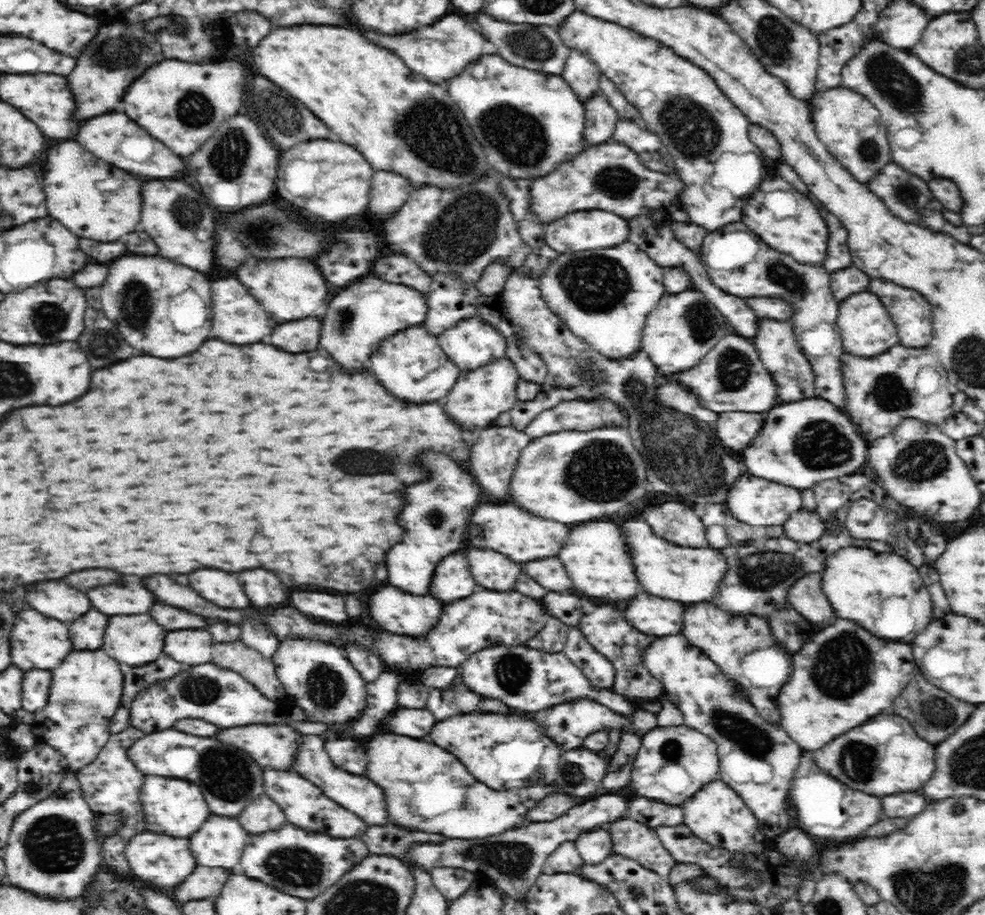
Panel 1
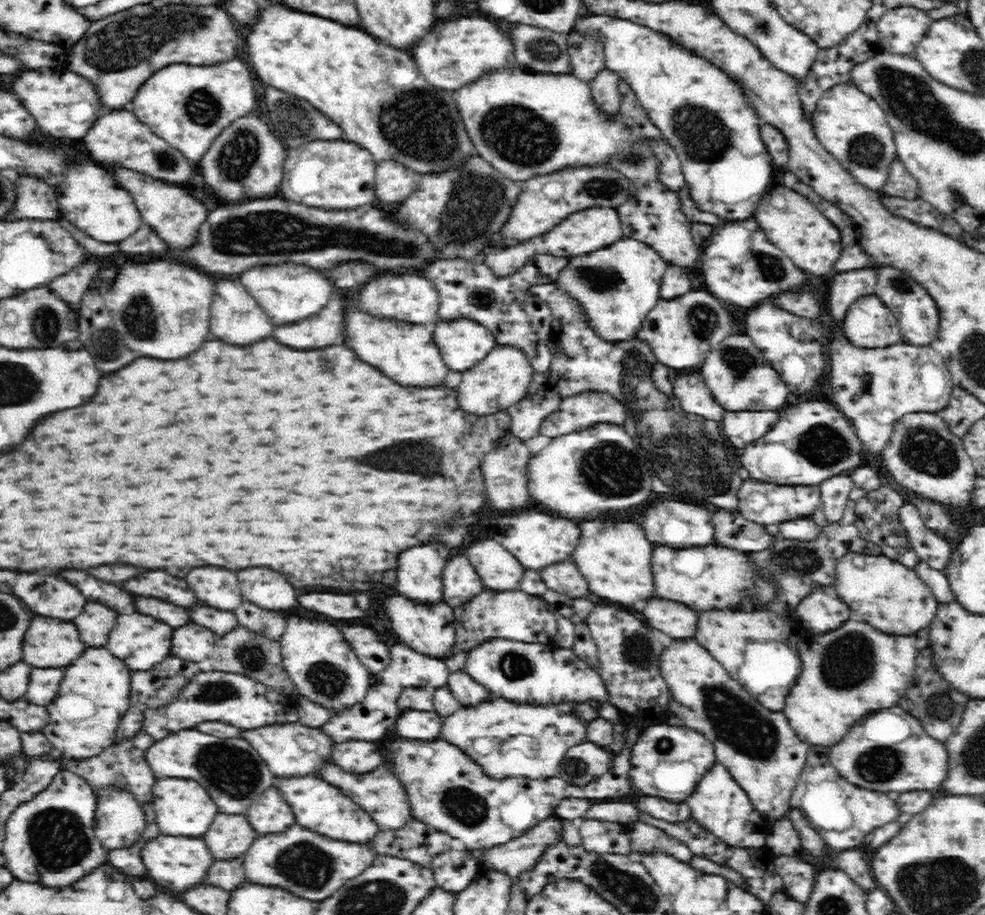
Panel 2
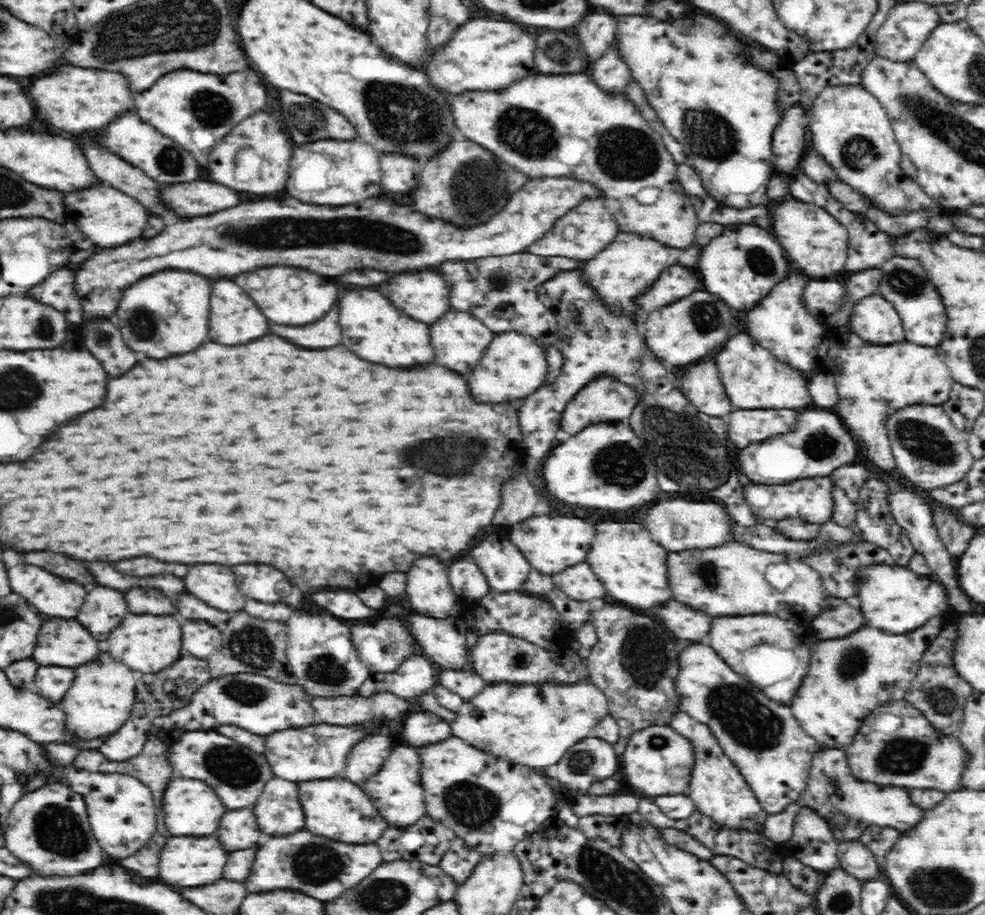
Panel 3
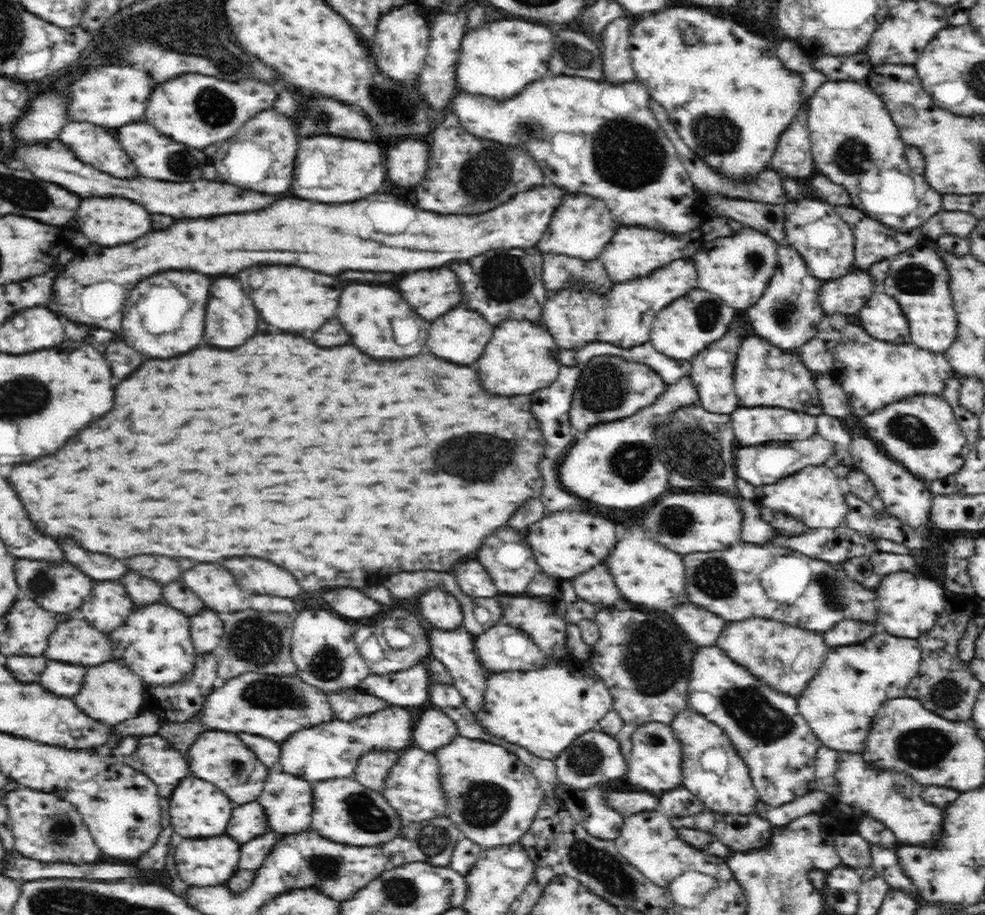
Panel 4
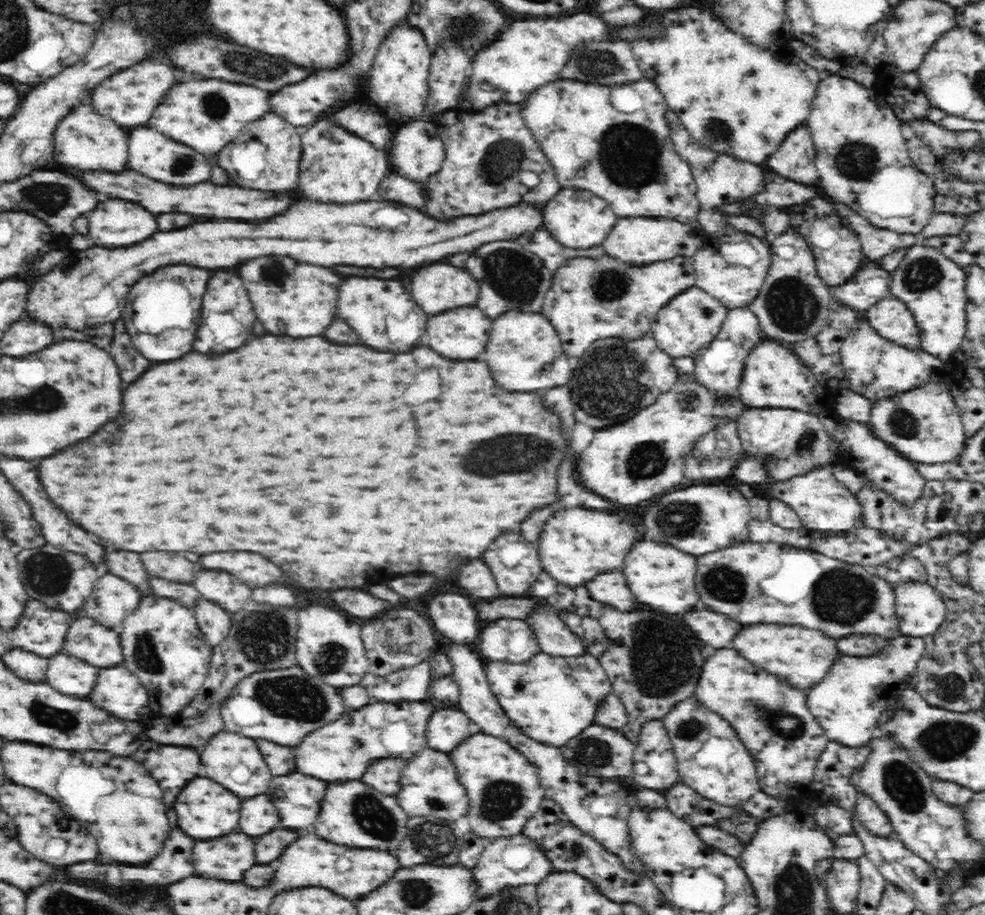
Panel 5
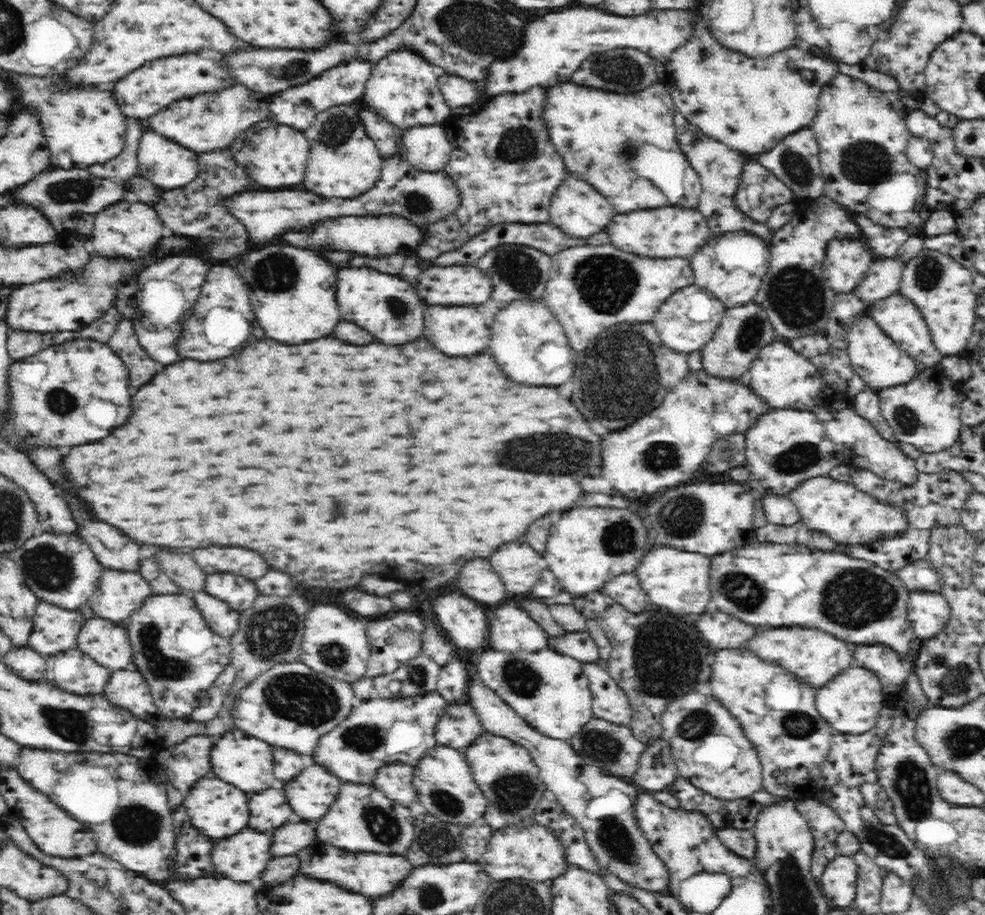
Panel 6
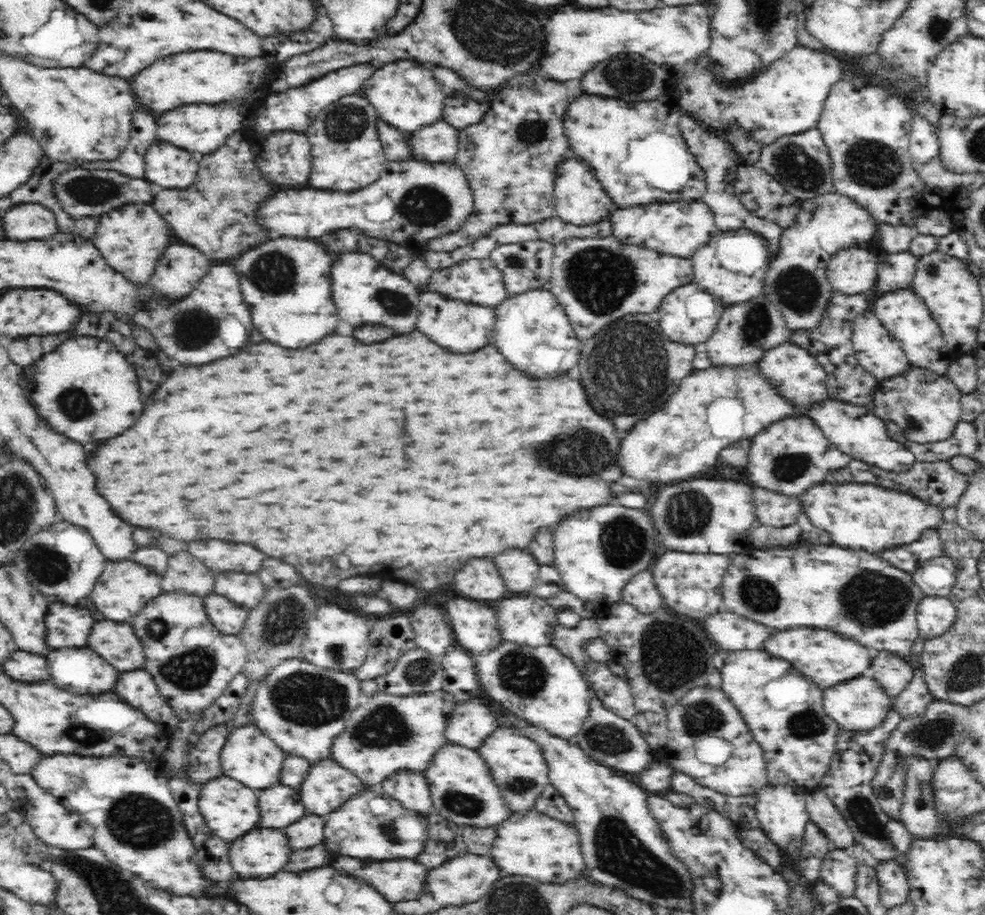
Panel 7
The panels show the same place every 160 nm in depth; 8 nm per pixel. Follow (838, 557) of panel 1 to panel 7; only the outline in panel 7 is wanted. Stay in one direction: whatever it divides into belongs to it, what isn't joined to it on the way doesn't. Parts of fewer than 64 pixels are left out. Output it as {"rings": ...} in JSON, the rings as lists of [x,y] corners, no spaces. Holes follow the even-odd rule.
{"rings":[[[924,596],[918,604],[917,624],[920,642],[949,634],[957,612],[949,598]]]}

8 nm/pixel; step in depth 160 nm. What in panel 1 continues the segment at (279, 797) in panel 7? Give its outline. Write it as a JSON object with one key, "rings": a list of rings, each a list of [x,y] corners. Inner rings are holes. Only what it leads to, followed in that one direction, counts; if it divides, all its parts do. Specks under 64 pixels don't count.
{"rings":[[[210,816],[198,834],[190,838],[190,842],[198,864],[232,868],[240,862],[248,836],[250,834],[242,828],[238,818]]]}

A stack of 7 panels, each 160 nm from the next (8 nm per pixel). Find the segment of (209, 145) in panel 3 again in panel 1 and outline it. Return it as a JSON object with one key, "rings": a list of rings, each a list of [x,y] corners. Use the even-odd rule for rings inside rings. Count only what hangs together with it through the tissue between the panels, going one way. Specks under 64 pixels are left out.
{"rings":[[[164,60],[158,66],[150,68],[148,74],[133,82],[132,88],[125,94],[126,113],[134,122],[148,130],[150,136],[162,140],[172,152],[182,158],[188,158],[208,141],[222,122],[230,116],[244,112],[244,94],[246,94],[246,72],[240,62],[222,60],[222,62],[196,64],[180,60]]]}

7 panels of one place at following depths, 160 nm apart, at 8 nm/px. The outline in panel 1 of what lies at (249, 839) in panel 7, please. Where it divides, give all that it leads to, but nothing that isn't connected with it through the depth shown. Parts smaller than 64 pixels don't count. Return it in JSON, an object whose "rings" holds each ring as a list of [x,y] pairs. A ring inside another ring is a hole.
{"rings":[[[140,834],[134,840],[130,840],[128,860],[130,860],[130,868],[134,870],[134,876],[158,888],[176,888],[198,866],[190,850],[188,838],[172,838],[172,836],[162,836],[162,834]]]}

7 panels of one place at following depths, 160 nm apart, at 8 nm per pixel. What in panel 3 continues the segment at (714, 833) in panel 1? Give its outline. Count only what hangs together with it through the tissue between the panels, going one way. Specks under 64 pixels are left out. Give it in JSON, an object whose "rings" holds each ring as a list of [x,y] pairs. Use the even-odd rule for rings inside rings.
{"rings":[[[685,712],[675,714],[669,725],[694,748],[694,768],[691,770],[688,786],[690,792],[686,793],[694,800],[697,810],[722,825],[762,831],[769,814],[762,809],[760,801],[740,773],[740,769],[724,754],[722,746],[718,746],[718,739],[714,737],[713,730],[706,723],[692,720]]]}

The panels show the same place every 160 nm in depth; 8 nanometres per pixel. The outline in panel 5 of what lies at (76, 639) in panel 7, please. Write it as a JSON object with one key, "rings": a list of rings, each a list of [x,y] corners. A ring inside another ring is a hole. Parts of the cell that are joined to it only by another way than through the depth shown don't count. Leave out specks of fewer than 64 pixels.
{"rings":[[[31,599],[22,614],[21,626],[14,632],[14,646],[38,656],[52,656],[64,648],[74,614],[62,612]]]}

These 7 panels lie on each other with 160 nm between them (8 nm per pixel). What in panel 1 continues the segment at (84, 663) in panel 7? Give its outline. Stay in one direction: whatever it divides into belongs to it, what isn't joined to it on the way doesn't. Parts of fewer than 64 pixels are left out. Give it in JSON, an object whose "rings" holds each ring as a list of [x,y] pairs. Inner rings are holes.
{"rings":[[[28,670],[24,674],[22,707],[36,712],[48,704],[52,684],[52,670]]]}

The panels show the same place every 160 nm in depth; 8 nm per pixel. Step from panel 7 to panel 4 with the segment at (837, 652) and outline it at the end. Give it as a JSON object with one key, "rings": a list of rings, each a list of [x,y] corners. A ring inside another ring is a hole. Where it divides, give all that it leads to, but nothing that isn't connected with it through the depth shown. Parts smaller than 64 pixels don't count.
{"rings":[[[760,618],[728,624],[726,634],[722,634],[718,640],[718,646],[726,650],[737,664],[746,666],[752,674],[766,680],[775,690],[794,697],[800,695],[808,682],[818,674],[830,650],[822,633],[816,634]]]}

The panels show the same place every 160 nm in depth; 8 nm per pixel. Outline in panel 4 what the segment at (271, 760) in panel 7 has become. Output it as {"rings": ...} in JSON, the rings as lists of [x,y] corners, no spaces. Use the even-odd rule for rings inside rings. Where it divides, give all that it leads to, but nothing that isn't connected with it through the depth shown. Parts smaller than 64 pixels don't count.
{"rings":[[[204,732],[196,740],[196,744],[190,750],[190,766],[196,778],[208,780],[216,784],[220,790],[224,790],[234,802],[246,804],[252,802],[260,796],[264,780],[268,776],[266,766],[256,758],[256,754],[238,738],[238,734],[228,734],[228,732]]]}

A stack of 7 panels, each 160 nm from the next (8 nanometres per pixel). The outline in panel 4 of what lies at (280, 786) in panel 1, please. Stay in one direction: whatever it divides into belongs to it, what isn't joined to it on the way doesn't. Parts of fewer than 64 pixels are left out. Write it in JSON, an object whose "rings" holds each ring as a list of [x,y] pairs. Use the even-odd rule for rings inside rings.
{"rings":[[[338,778],[314,784],[312,828],[332,842],[350,846],[378,846],[394,840],[404,824],[384,794],[366,788],[355,778]]]}

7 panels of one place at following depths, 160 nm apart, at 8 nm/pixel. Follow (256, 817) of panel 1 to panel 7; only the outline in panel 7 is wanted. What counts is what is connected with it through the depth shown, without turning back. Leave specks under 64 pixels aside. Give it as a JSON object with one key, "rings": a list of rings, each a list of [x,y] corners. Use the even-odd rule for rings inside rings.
{"rings":[[[329,759],[312,766],[302,786],[302,800],[308,812],[324,816],[338,810],[352,796],[371,791],[372,788],[356,774]]]}

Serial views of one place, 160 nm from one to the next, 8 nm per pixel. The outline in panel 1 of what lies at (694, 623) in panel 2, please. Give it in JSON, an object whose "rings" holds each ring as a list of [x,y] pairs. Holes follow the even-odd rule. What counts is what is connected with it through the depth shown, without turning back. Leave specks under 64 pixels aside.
{"rings":[[[638,594],[626,608],[626,618],[642,632],[656,636],[674,636],[684,632],[684,604]]]}

